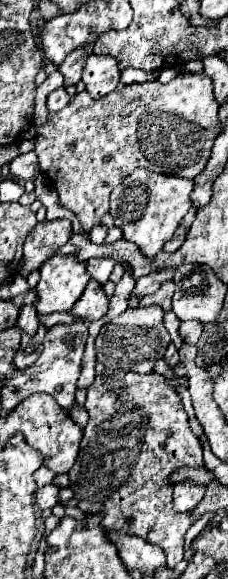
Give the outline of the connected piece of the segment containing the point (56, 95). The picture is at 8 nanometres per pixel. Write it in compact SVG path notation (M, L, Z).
M58 88L58 90L54 90L54 92L48 96L48 110L50 110L50 112L58 112L58 110L62 110L68 102L70 102L68 92L66 92L64 88Z

